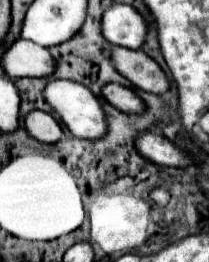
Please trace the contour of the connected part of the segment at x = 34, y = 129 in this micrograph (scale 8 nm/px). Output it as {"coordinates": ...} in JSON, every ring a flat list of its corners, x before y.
{"coordinates":[[32,110,26,118,24,118,24,124,26,124,26,130,32,138,40,140,40,142,46,142,46,144,54,144,62,138,62,128,60,124,48,114,48,112,42,112,42,110]]}

